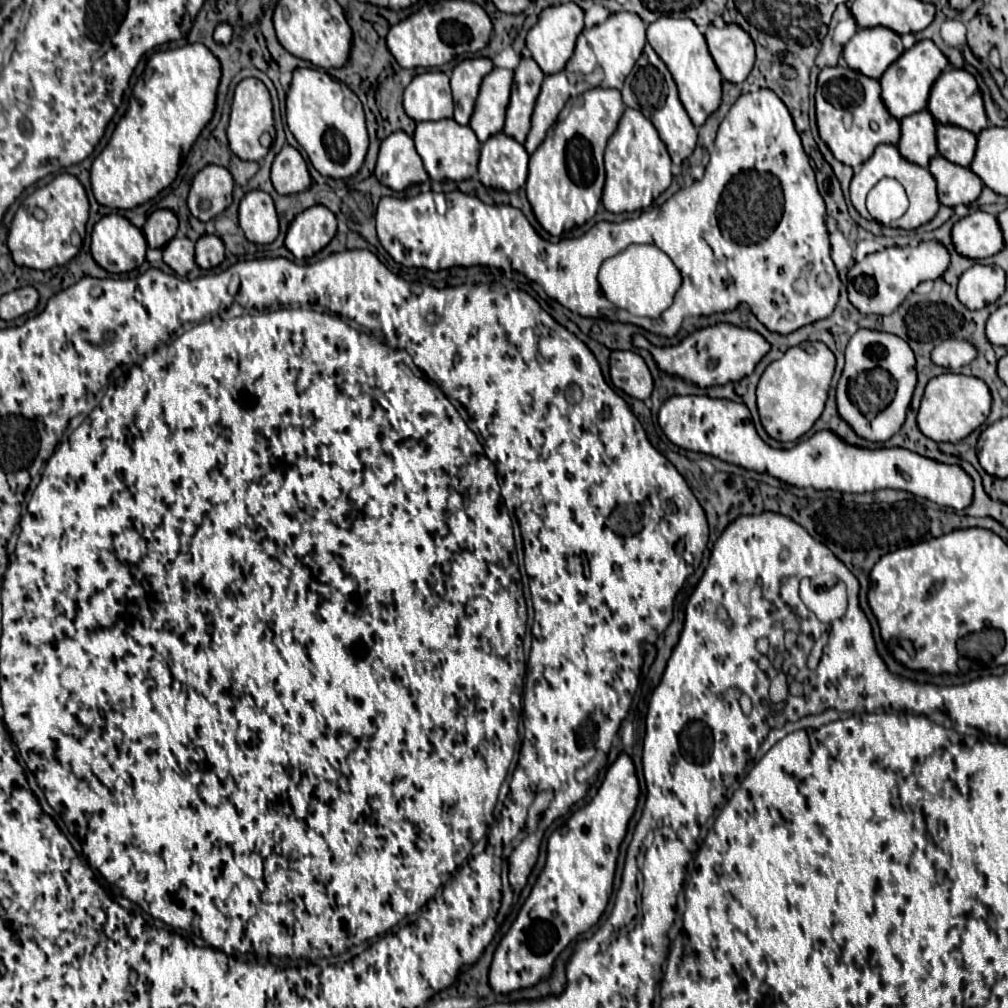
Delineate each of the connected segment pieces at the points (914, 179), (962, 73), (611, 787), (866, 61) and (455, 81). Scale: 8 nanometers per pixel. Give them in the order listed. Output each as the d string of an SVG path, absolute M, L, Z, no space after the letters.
M877 146L875 148L875 154L861 166L861 170L853 176L853 182L851 182L851 204L855 206L855 210L863 216L863 218L869 218L867 214L867 208L865 208L865 198L869 194L869 190L873 188L873 184L877 184L881 178L895 178L907 192L907 198L909 198L909 208L907 212L903 214L901 218L901 224L893 224L893 228L903 228L903 230L915 230L923 224L927 224L935 214L937 214L937 208L939 208L939 200L937 200L937 190L935 190L935 178L931 176L929 170L913 164L913 162L907 162L897 146Z
M957 68L945 70L931 88L927 110L933 114L933 118L939 124L959 126L959 128L965 128L965 130L969 130L973 134L979 134L981 130L985 130L989 126L979 86L977 86L975 78L967 70L957 70Z
M621 754L609 766L591 804L577 810L561 830L551 834L545 868L493 954L489 986L495 994L511 994L525 986L533 986L533 982L541 982L541 978L553 970L553 962L569 942L599 922L609 902L607 896L611 896L613 890L619 844L637 806L637 796L639 786L633 762L627 754Z
M883 26L859 28L843 46L843 58L851 70L879 80L903 50L901 38L893 30Z
M473 58L463 60L453 68L451 74L451 88L453 88L453 100L455 100L455 122L461 126L467 126L475 100L479 96L479 88L483 78L493 70L493 62L489 58Z

